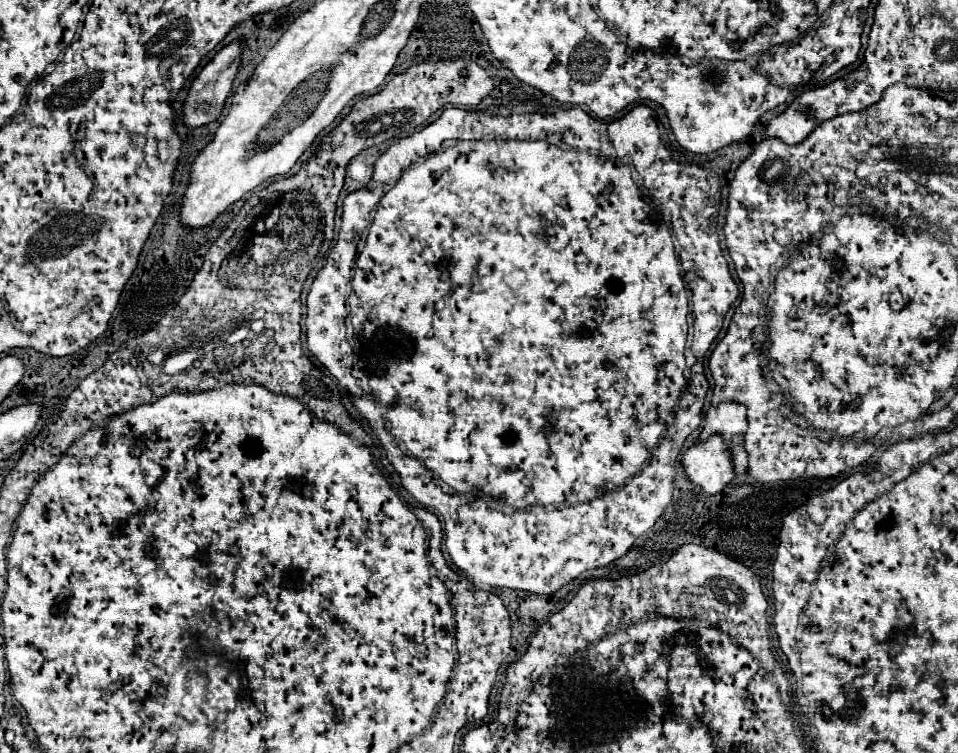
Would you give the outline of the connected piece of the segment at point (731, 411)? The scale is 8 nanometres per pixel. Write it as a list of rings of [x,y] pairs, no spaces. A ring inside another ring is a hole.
[[[724,403],[722,407],[710,407],[704,419],[698,443],[708,441],[712,435],[720,435],[732,455],[732,465],[736,475],[746,471],[746,451],[742,451],[742,435],[746,433],[746,407],[740,403]]]

